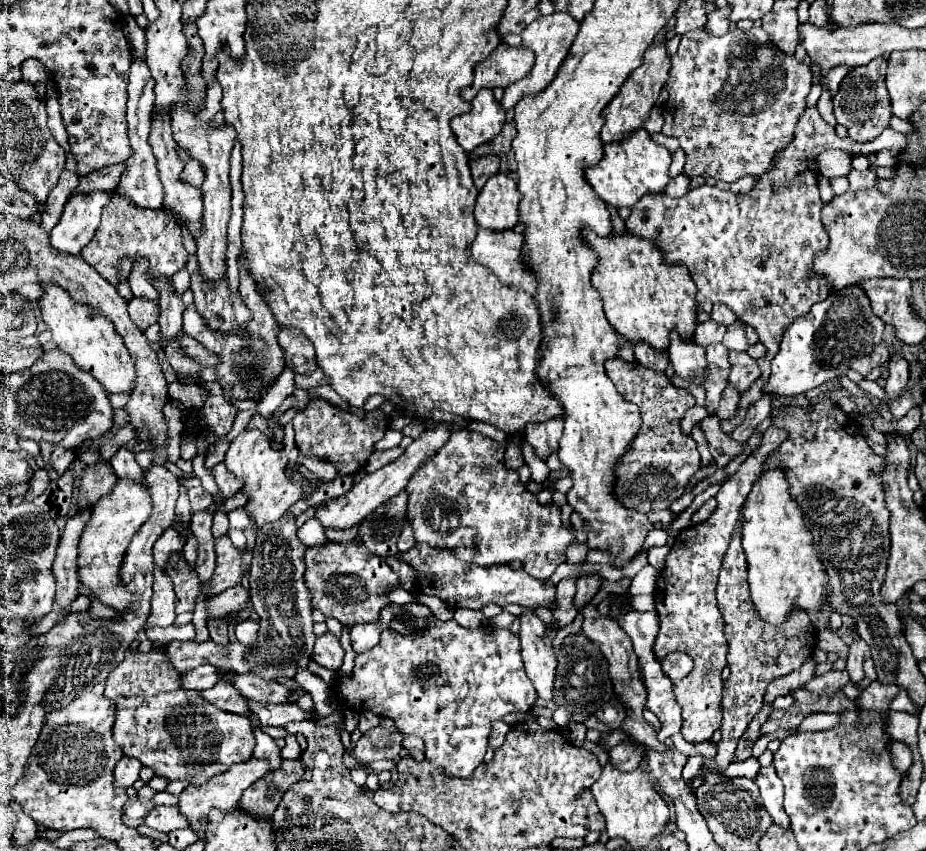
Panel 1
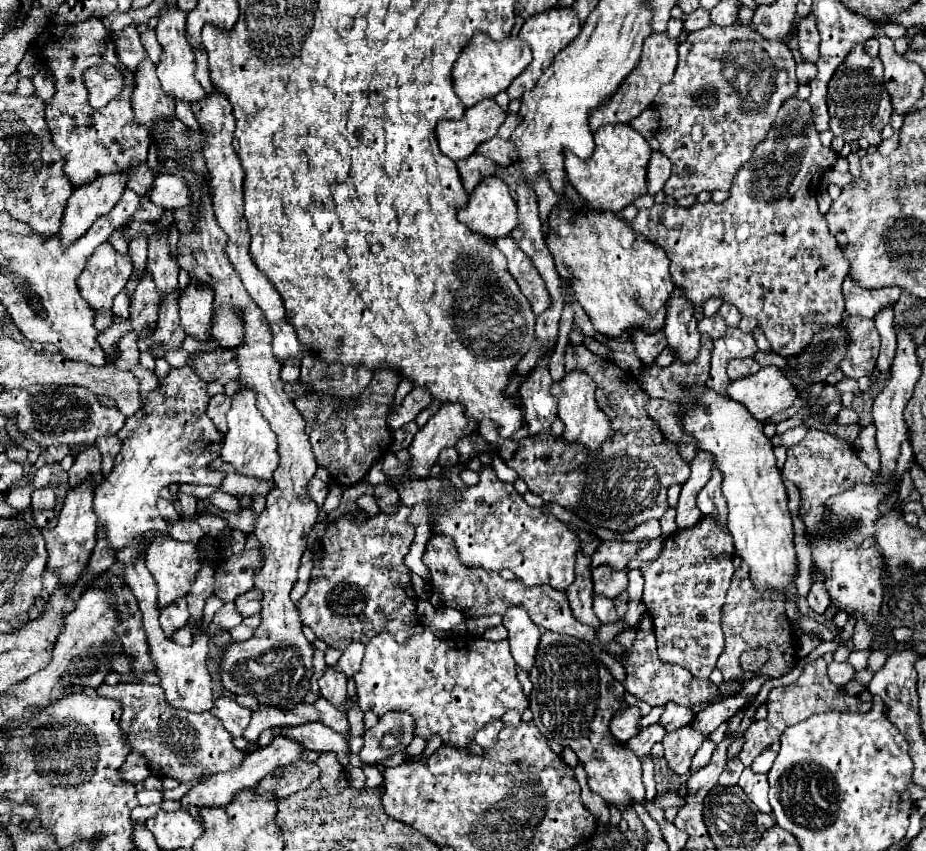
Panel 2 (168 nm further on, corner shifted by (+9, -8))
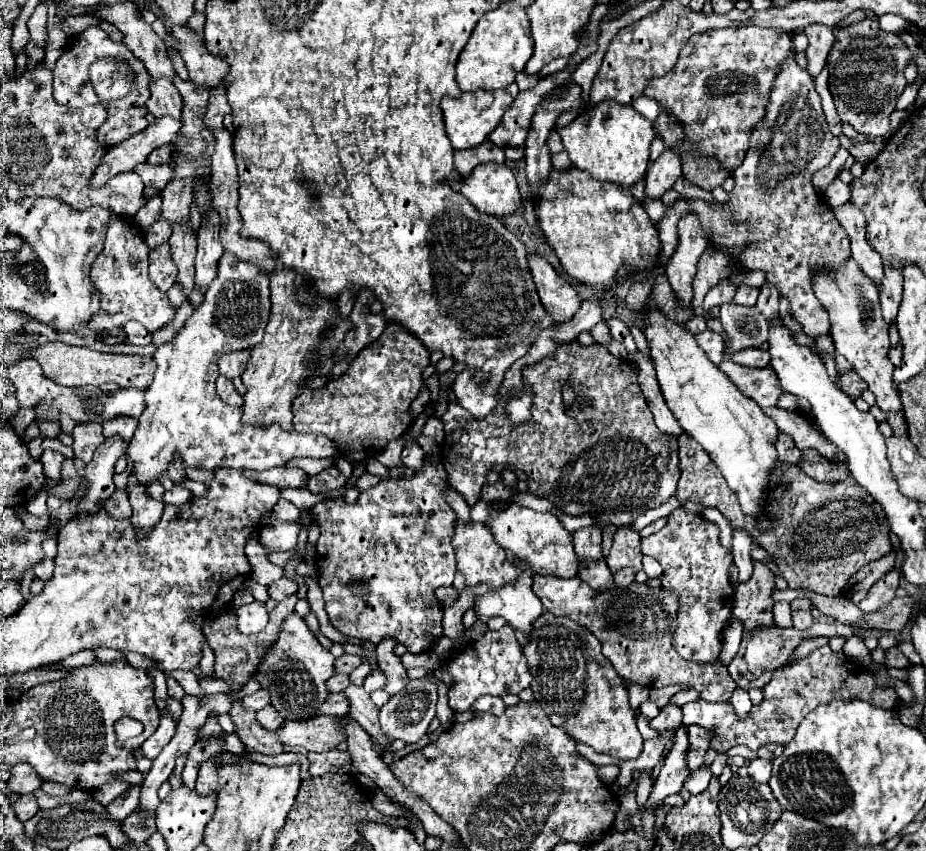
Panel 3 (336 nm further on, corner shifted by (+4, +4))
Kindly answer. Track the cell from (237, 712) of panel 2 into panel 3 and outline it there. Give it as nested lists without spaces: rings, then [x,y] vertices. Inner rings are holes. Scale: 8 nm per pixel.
[[[260,689],[260,691],[252,693],[252,695],[246,695],[246,697],[242,699],[242,705],[244,705],[246,709],[254,709],[254,711],[264,709],[266,705],[270,705],[270,693],[268,693],[268,689]]]

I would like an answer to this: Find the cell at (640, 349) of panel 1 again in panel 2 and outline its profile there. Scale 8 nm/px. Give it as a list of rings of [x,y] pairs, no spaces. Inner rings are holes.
[[[633,331],[631,341],[633,341],[635,353],[643,361],[643,365],[653,365],[655,357],[667,347],[663,331],[657,331],[657,333],[651,333],[651,335],[643,333],[643,331]]]

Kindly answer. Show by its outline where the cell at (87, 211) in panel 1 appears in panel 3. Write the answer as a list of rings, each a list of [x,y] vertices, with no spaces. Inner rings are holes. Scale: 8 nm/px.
[[[162,117],[150,123],[144,131],[136,133],[134,137],[114,145],[114,149],[108,149],[108,153],[102,157],[102,163],[98,165],[90,183],[96,187],[102,187],[110,177],[118,173],[134,171],[134,167],[138,163],[144,163],[154,149],[166,143],[172,143],[180,127],[182,127],[182,121],[174,121],[172,117]]]

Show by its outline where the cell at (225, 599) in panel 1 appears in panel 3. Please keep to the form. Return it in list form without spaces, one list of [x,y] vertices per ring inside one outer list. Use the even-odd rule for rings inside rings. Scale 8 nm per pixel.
[[[282,577],[282,579],[274,581],[268,587],[268,591],[270,591],[270,599],[282,601],[282,599],[286,599],[286,597],[290,597],[290,595],[294,595],[298,591],[298,583],[292,581],[292,579],[288,579],[288,577]]]

